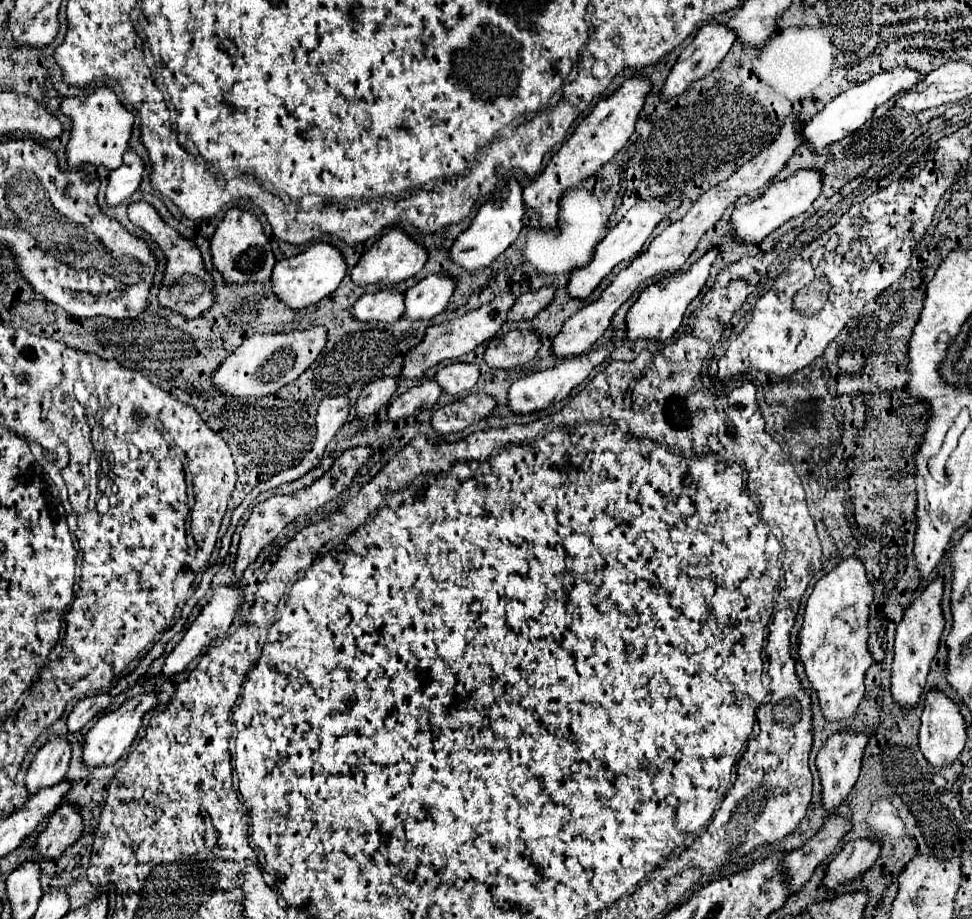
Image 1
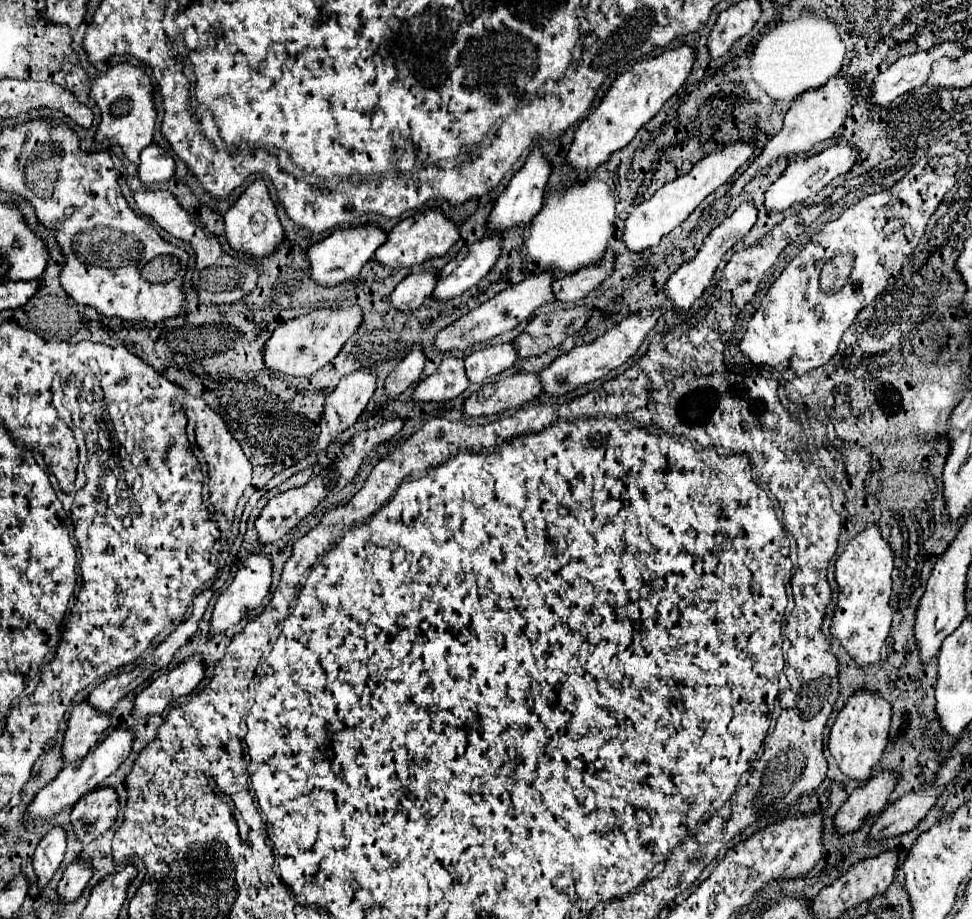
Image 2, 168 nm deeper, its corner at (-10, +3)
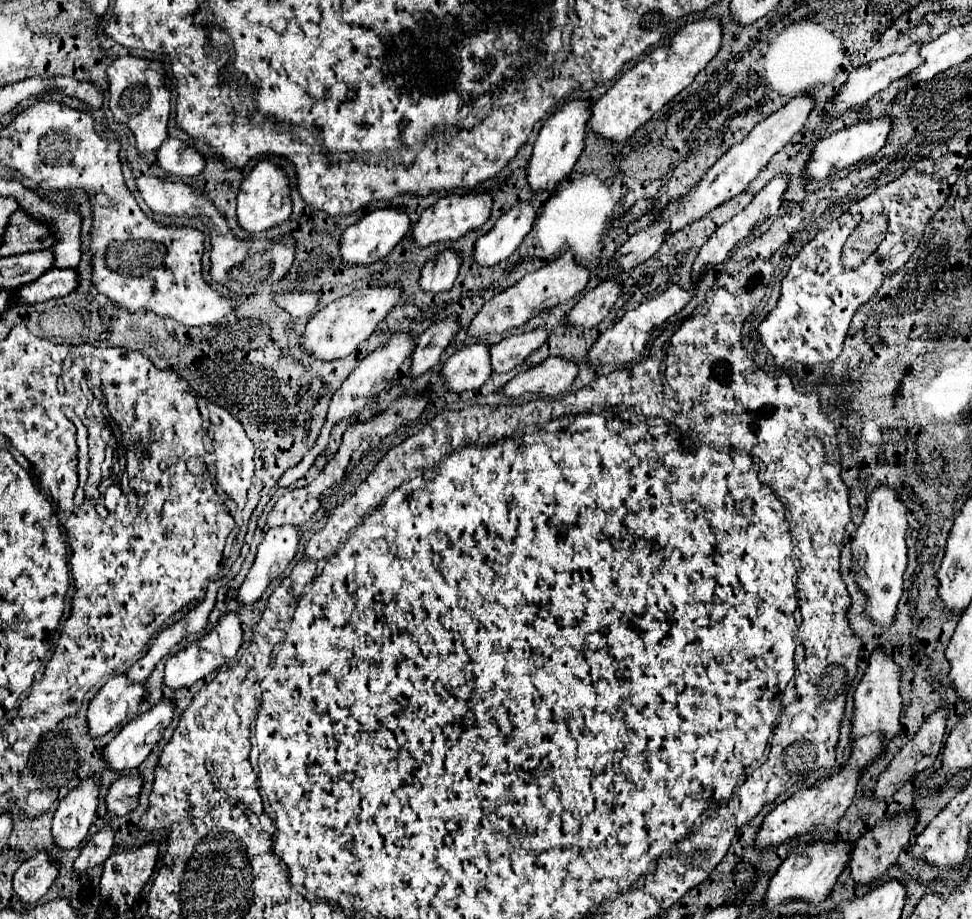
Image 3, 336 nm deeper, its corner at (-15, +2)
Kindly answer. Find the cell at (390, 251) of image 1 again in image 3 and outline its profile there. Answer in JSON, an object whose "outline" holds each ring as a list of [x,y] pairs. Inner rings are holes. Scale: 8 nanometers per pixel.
{"outline":[[[467,193],[467,195],[445,195],[435,205],[423,211],[419,223],[413,229],[413,237],[421,247],[429,247],[433,243],[447,243],[463,237],[467,231],[479,229],[491,215],[493,199],[489,193]]]}

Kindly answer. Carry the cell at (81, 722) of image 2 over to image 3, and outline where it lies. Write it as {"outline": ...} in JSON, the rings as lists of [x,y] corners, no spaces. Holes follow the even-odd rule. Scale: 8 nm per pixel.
{"outline":[[[115,675],[111,677],[103,687],[101,691],[93,697],[91,705],[89,705],[89,733],[91,737],[101,737],[105,733],[109,733],[111,729],[115,729],[117,725],[125,723],[129,719],[129,713],[137,713],[139,711],[139,705],[145,697],[145,683],[133,683],[127,679],[127,675]]]}

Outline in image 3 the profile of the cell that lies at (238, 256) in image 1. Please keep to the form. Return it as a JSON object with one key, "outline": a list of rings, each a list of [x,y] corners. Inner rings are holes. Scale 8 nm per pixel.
{"outline":[[[269,159],[259,161],[239,187],[239,195],[237,195],[239,225],[251,235],[261,233],[265,229],[271,229],[271,227],[287,221],[291,215],[291,207],[293,207],[291,189],[289,189],[289,179],[287,179],[285,171],[277,165],[273,165]]]}

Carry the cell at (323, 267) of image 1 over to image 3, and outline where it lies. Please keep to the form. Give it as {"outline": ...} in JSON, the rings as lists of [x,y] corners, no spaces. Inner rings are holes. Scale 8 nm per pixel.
{"outline":[[[403,207],[373,209],[359,223],[351,225],[341,235],[341,249],[339,251],[341,251],[341,257],[345,263],[371,265],[371,263],[383,259],[407,233],[409,233],[409,213]]]}

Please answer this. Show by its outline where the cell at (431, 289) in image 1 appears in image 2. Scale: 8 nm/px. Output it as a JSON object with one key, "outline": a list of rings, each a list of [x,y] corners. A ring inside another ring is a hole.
{"outline":[[[482,238],[480,242],[464,246],[458,256],[440,270],[432,298],[436,302],[448,302],[476,286],[500,256],[500,242],[502,238]]]}

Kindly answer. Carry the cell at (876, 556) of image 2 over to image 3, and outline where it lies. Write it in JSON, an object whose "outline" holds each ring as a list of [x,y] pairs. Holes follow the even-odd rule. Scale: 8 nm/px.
{"outline":[[[877,485],[867,497],[867,511],[863,523],[857,529],[857,535],[851,543],[853,549],[853,567],[857,573],[859,587],[867,593],[867,615],[879,625],[889,627],[895,619],[897,603],[903,591],[903,573],[907,569],[907,507],[899,501],[899,495],[889,485]]]}

